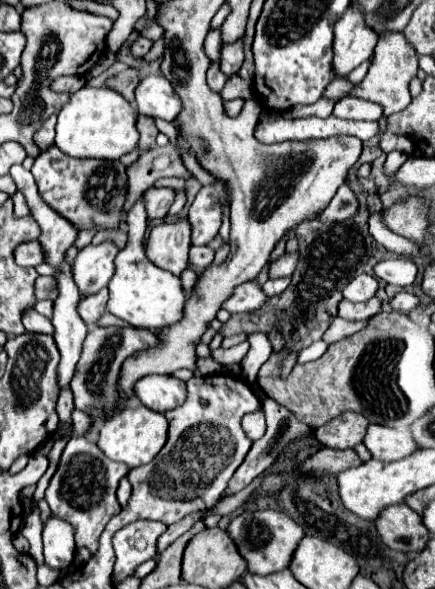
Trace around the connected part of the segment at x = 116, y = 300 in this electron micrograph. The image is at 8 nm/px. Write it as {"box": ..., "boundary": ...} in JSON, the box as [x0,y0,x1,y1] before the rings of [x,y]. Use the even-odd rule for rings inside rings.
{"box":[108,196,186,328],"boundary":[[[140,196],[132,204],[126,222],[128,222],[128,228],[138,228],[138,234],[136,232],[130,234],[128,246],[114,260],[114,276],[108,284],[108,292],[110,292],[108,312],[112,312],[120,320],[124,320],[124,322],[128,322],[136,328],[164,328],[164,326],[170,326],[170,324],[174,324],[182,318],[186,294],[182,292],[182,284],[180,284],[178,276],[174,276],[168,270],[158,268],[156,264],[152,264],[146,258],[146,252],[144,252],[144,246],[142,246],[144,232],[146,232],[146,222],[148,222],[146,208],[144,208],[144,196]]]}

